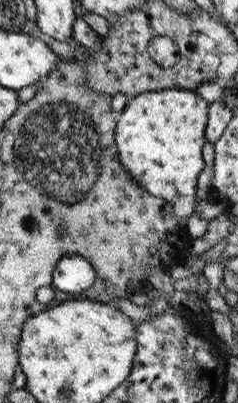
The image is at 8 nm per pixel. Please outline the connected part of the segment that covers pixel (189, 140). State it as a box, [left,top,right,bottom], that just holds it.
[117,88,209,226]

